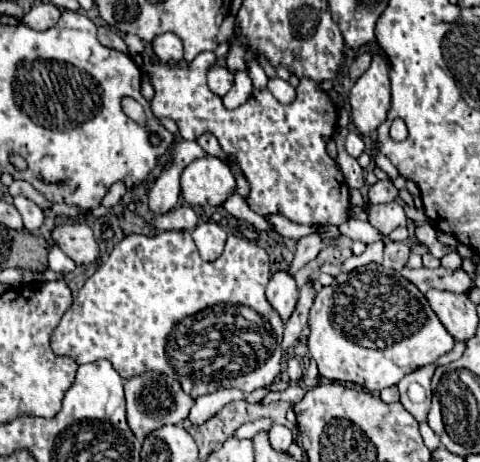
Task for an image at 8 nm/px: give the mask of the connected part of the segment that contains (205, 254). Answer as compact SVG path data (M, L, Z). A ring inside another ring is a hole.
M207 221L207 223L201 223L195 227L193 241L195 241L203 261L215 261L223 253L223 247L227 241L227 231L221 225Z

